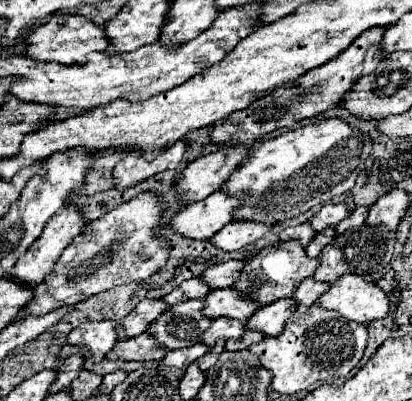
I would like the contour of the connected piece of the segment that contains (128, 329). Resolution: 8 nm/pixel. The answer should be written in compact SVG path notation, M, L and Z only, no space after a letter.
M143 299L125 319L123 319L123 329L125 337L135 337L139 333L145 333L149 323L153 323L163 311L167 309L167 303L161 299Z

